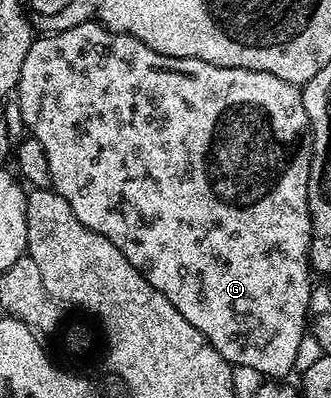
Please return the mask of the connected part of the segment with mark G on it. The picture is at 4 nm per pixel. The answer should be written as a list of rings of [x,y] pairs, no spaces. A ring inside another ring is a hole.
[[[100,22],[72,26],[72,30],[42,34],[39,37],[39,40],[37,37],[31,43],[28,54],[24,58],[24,67],[20,70],[20,82],[16,89],[16,97],[18,96],[18,112],[22,115],[23,122],[26,123],[27,129],[25,131],[34,136],[36,142],[40,142],[40,146],[44,146],[44,155],[48,157],[50,188],[58,192],[60,198],[64,198],[64,202],[68,202],[68,206],[72,206],[72,214],[76,214],[76,218],[80,218],[80,222],[84,222],[84,226],[88,226],[88,230],[92,230],[96,234],[104,234],[104,238],[108,238],[108,242],[112,242],[112,246],[116,246],[120,250],[120,254],[124,254],[124,258],[128,258],[128,262],[132,262],[134,269],[152,286],[156,286],[156,290],[160,290],[160,294],[164,294],[164,298],[168,298],[168,302],[172,302],[172,306],[176,306],[176,310],[180,310],[180,314],[184,314],[184,318],[188,318],[188,322],[192,322],[192,326],[196,326],[196,330],[200,330],[200,334],[204,334],[204,338],[208,338],[208,342],[212,342],[214,349],[230,365],[234,368],[252,366],[252,370],[256,370],[264,378],[286,378],[286,375],[291,375],[294,372],[293,362],[296,357],[296,350],[299,349],[302,336],[308,332],[306,311],[310,308],[310,276],[312,277],[310,211],[308,210],[310,141],[308,139],[308,121],[299,85],[284,82],[267,72],[257,72],[247,68],[221,68],[220,66],[212,66],[208,62],[200,62],[196,58],[161,56],[156,50],[144,46],[144,42],[140,42],[128,34],[113,32],[111,28],[105,28]]]

